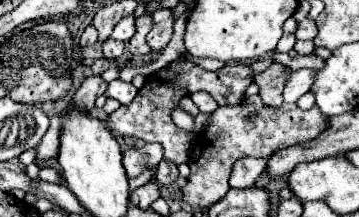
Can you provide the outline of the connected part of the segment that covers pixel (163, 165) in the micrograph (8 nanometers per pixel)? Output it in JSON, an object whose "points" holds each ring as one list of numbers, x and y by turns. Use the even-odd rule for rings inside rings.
{"points":[[162,159,156,169,156,181,162,185,172,185,176,179,178,179,178,165]]}

